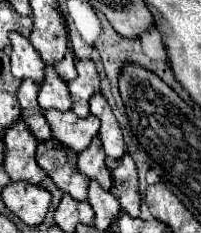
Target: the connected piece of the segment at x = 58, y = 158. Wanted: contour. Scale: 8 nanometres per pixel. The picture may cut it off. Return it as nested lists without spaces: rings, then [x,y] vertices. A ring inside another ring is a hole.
[[[51,137],[37,145],[37,163],[47,171],[47,175],[61,191],[69,193],[77,201],[87,199],[89,177],[79,173],[75,151]]]

